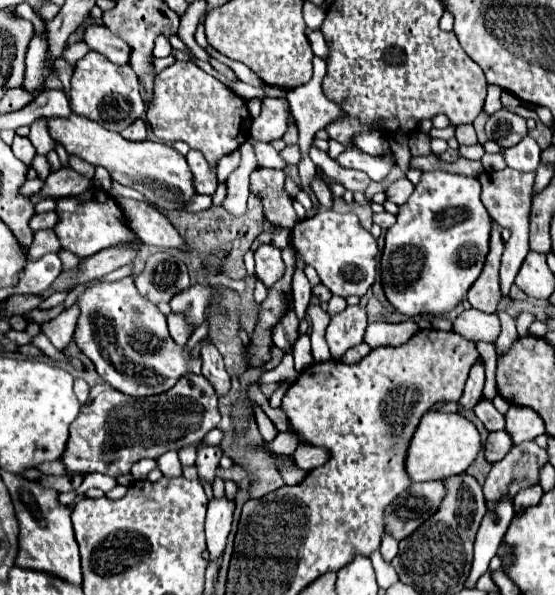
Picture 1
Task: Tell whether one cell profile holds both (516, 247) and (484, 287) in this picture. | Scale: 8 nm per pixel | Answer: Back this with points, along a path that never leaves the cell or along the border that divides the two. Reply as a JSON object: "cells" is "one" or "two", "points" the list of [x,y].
{"cells":"two","points":[[502,301],[501,287],[499,282],[499,268],[501,267],[501,256],[503,255],[505,244]]}

